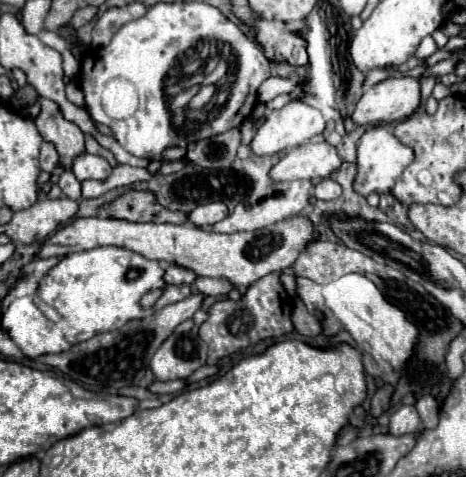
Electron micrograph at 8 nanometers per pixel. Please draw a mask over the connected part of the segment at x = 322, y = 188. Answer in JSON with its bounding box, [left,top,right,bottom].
[314,179,342,201]

